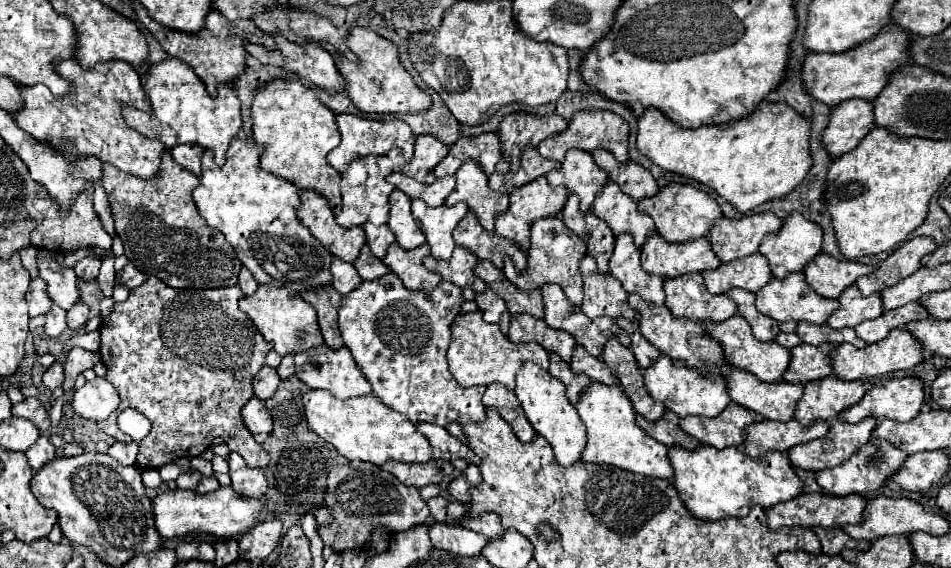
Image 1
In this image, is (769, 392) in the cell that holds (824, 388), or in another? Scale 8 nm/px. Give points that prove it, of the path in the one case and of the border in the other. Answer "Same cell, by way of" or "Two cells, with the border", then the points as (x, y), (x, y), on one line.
Two cells, with the border (794, 418), (793, 415), (795, 412), (795, 407), (797, 406), (797, 401), (801, 399), (801, 395), (803, 395), (804, 386)

